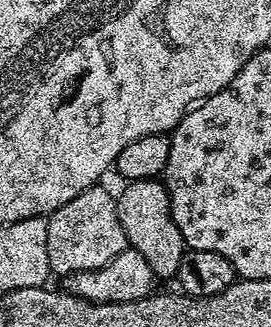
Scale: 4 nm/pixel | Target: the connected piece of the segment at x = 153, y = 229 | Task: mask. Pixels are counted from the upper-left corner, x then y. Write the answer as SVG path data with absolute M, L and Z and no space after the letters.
M160 178L135 179L126 182L124 186L121 195L119 191L116 196L116 201L119 225L123 225L126 244L145 258L158 280L172 280L176 276L187 248L183 241L183 233L179 233L171 217L169 194L164 182Z

